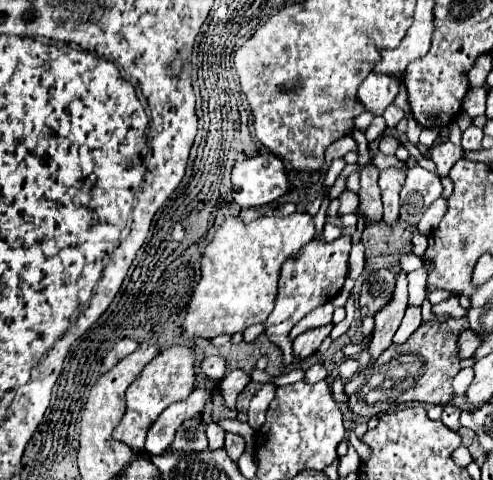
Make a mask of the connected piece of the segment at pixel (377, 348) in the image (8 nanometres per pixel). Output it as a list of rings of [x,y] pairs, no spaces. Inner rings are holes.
[[[390,267],[390,269],[392,269],[394,279],[396,279],[396,289],[394,289],[394,295],[392,295],[390,303],[374,315],[374,319],[376,319],[374,337],[372,337],[370,347],[368,347],[368,351],[372,355],[372,361],[378,359],[378,355],[392,345],[392,337],[394,337],[396,329],[400,327],[400,321],[402,321],[404,311],[408,307],[408,289],[406,289],[408,281],[406,281],[406,275],[398,273],[396,267]]]

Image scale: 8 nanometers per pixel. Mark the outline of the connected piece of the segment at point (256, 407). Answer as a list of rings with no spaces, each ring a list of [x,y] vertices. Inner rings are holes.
[[[272,384],[263,385],[263,387],[252,397],[250,409],[248,409],[248,425],[258,431],[264,423],[264,415],[271,401],[275,397],[277,387]]]

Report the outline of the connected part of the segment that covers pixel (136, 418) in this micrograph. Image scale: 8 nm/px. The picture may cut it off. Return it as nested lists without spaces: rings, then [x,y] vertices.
[[[174,345],[164,353],[156,355],[140,373],[140,377],[126,389],[126,413],[120,425],[112,431],[116,441],[126,443],[134,453],[144,451],[144,439],[148,427],[158,419],[158,415],[172,403],[186,399],[194,387],[194,355],[188,347]]]

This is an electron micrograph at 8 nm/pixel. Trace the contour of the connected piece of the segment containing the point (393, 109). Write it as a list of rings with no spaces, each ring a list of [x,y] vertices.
[[[392,103],[392,105],[384,111],[384,115],[382,115],[382,117],[386,119],[386,127],[394,129],[394,127],[398,125],[398,121],[402,119],[402,115],[404,115],[404,113],[402,113],[402,109],[400,109],[400,107],[396,107],[396,105]]]

